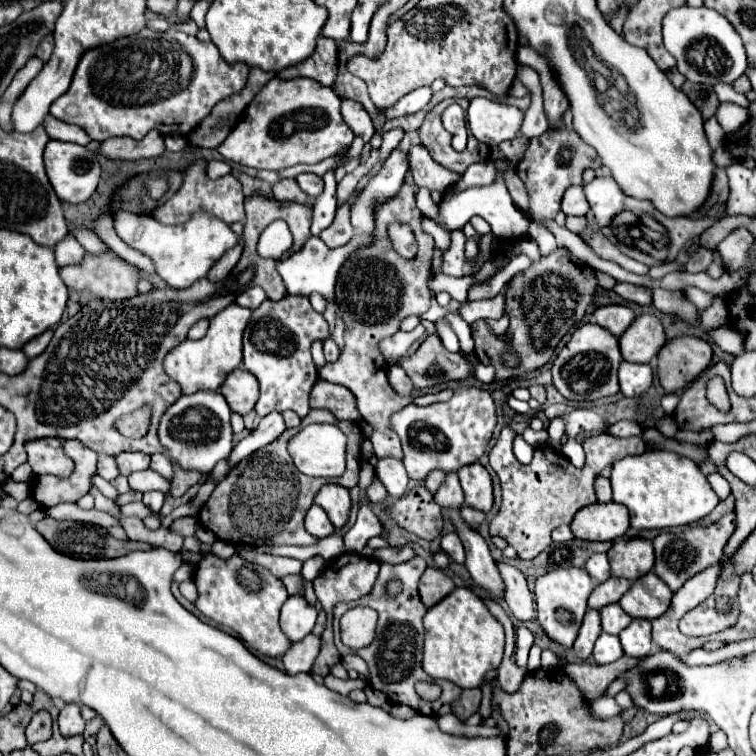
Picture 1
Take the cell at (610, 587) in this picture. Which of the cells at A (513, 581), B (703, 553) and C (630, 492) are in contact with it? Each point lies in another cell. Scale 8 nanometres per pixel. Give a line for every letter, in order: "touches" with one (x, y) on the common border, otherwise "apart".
A: apart
B: apart
C: apart

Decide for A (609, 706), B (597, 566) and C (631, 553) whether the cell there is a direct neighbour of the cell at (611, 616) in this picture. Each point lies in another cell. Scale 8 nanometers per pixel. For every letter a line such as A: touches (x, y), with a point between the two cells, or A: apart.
A: apart
B: apart
C: apart

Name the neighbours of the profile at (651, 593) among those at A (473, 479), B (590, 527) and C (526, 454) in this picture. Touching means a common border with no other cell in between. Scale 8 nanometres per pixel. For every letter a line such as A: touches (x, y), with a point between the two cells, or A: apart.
A: apart
B: apart
C: apart

